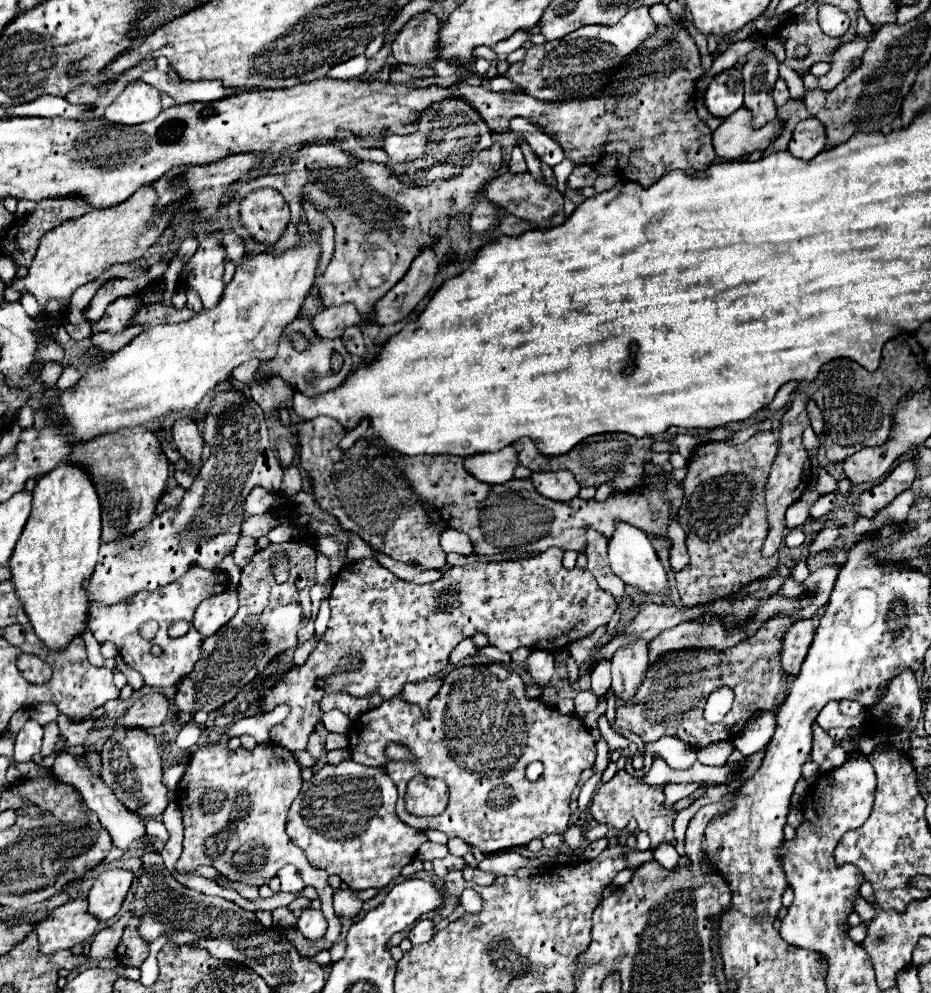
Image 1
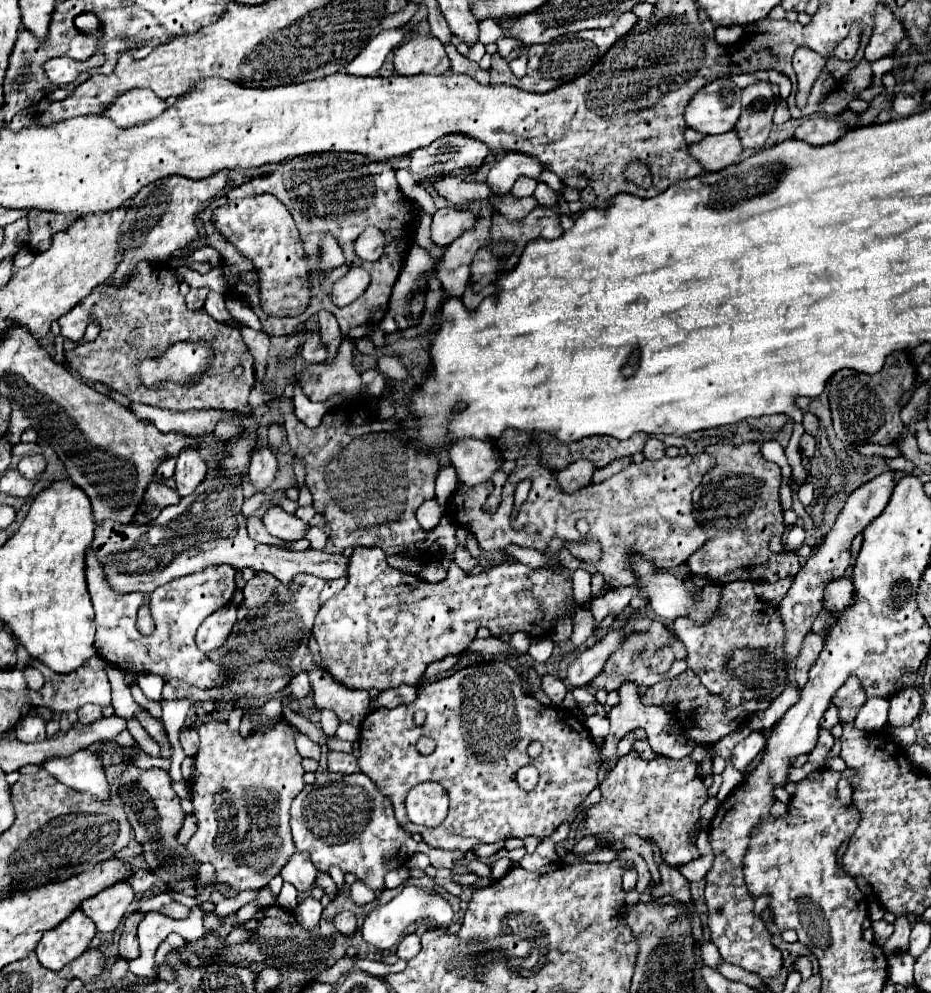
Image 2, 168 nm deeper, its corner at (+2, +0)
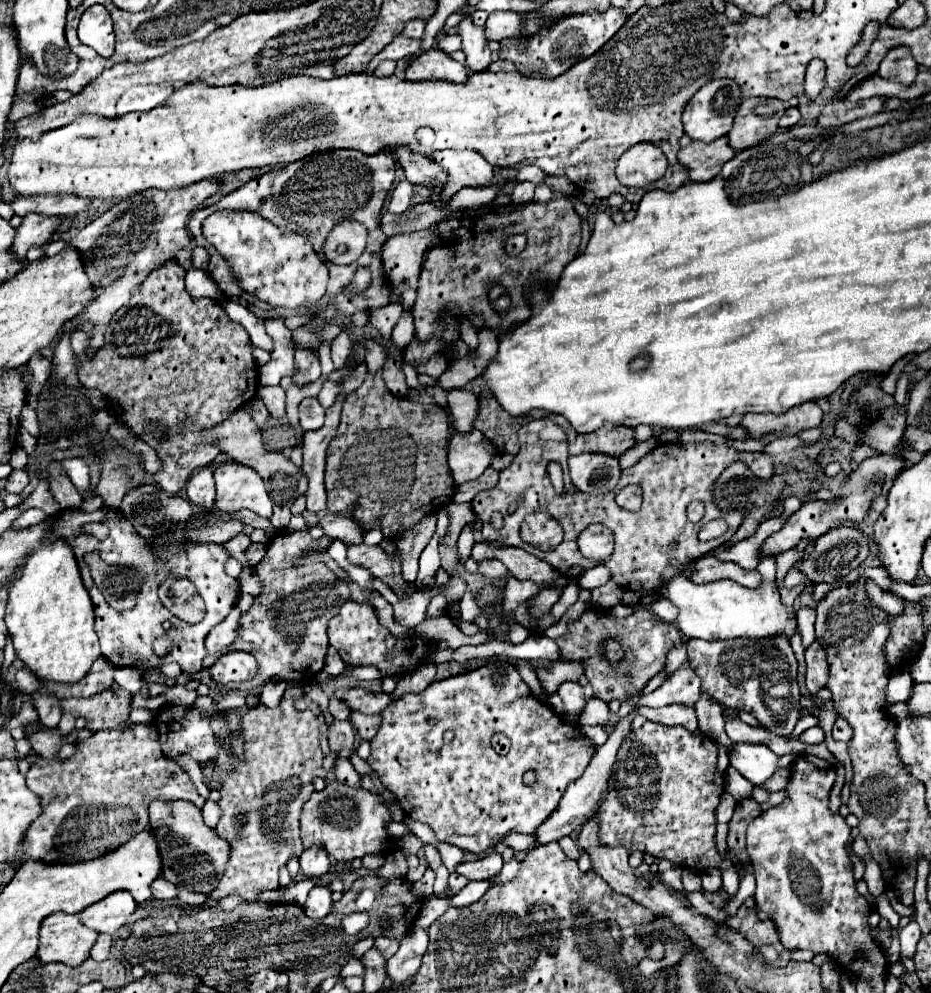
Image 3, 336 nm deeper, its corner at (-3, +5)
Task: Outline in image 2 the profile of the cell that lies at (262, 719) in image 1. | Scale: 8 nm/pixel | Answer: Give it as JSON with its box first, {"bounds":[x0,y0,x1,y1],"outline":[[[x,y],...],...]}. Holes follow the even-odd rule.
{"bounds":[288,671,310,699],"outline":[[[304,671],[304,673],[298,673],[298,675],[294,675],[292,677],[292,681],[288,683],[288,687],[290,687],[290,695],[294,697],[294,699],[300,699],[300,697],[306,697],[306,695],[310,695],[310,679],[308,679],[308,673]]]}

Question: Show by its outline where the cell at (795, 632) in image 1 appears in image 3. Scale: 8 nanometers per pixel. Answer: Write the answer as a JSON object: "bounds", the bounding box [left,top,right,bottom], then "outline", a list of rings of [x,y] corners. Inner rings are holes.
{"bounds":[805,642,829,694],"outline":[[[813,642],[813,646],[807,648],[805,652],[805,662],[807,662],[807,674],[805,674],[805,684],[811,694],[817,694],[819,690],[827,688],[829,680],[829,664],[823,648],[819,642]]]}

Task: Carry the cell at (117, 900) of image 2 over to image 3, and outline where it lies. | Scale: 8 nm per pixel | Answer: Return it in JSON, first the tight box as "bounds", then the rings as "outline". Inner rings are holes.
{"bounds":[79,892,137,934],"outline":[[[115,892],[111,898],[103,898],[103,902],[95,902],[95,906],[81,910],[79,920],[99,934],[115,934],[123,924],[127,924],[127,918],[135,908],[137,904],[131,894]]]}

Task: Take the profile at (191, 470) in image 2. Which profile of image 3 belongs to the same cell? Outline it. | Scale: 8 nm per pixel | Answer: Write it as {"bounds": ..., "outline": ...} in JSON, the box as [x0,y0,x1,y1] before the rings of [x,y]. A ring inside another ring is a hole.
{"bounds":[187,468,215,514],"outline":[[[203,468],[193,474],[187,482],[187,496],[189,500],[201,508],[205,514],[215,508],[215,482],[213,482],[213,468]]]}

